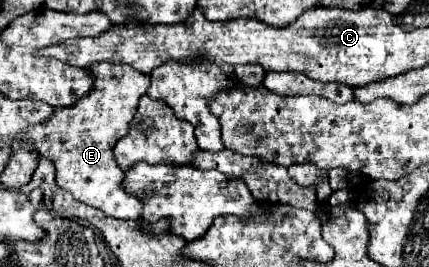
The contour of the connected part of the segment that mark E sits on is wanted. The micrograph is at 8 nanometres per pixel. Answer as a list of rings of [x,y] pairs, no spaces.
[[[109,62],[93,64],[89,70],[97,76],[95,88],[79,100],[79,104],[57,108],[51,120],[31,128],[31,140],[35,140],[35,148],[39,148],[41,156],[49,156],[55,162],[59,188],[71,192],[75,200],[89,206],[91,198],[95,198],[93,208],[103,210],[107,216],[137,220],[141,218],[143,202],[121,188],[123,172],[115,162],[113,148],[115,142],[129,132],[139,98],[149,90],[151,76],[141,74],[131,66]]]

